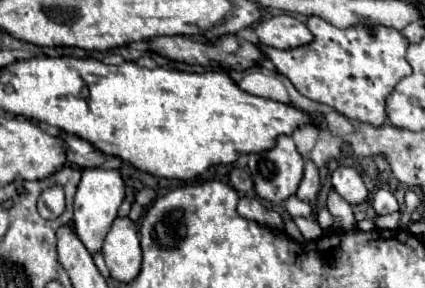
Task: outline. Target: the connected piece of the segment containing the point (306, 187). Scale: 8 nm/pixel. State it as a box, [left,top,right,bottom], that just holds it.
[296,160,320,202]

